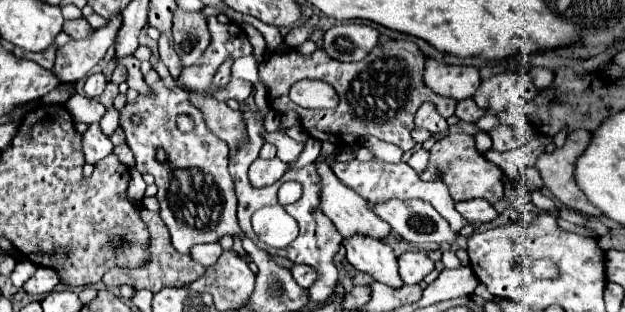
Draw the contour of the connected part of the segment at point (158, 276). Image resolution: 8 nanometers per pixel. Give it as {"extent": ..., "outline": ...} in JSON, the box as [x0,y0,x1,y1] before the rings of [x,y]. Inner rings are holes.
{"extent":[102,209,204,293],"outline":[[[142,209],[142,221],[146,223],[146,229],[150,231],[150,243],[148,243],[148,259],[142,267],[114,267],[110,271],[106,271],[106,275],[102,277],[102,281],[106,285],[122,285],[128,283],[134,289],[148,289],[152,293],[158,293],[160,289],[172,285],[172,287],[182,287],[186,283],[192,283],[194,279],[198,279],[204,273],[204,267],[200,263],[196,263],[190,255],[182,255],[178,253],[172,243],[170,243],[170,235],[166,225],[162,223],[158,213],[152,213],[148,209]]]}

